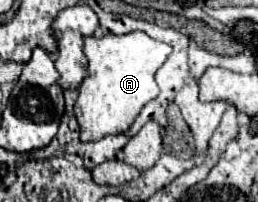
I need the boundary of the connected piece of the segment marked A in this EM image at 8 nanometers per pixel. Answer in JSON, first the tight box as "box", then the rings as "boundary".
{"box":[74,31,172,141],"boundary":[[[142,31],[128,35],[84,37],[84,55],[88,59],[88,77],[80,85],[74,113],[80,125],[82,141],[98,141],[106,135],[126,133],[142,107],[158,95],[154,73],[172,53],[172,47],[148,37]]]}

